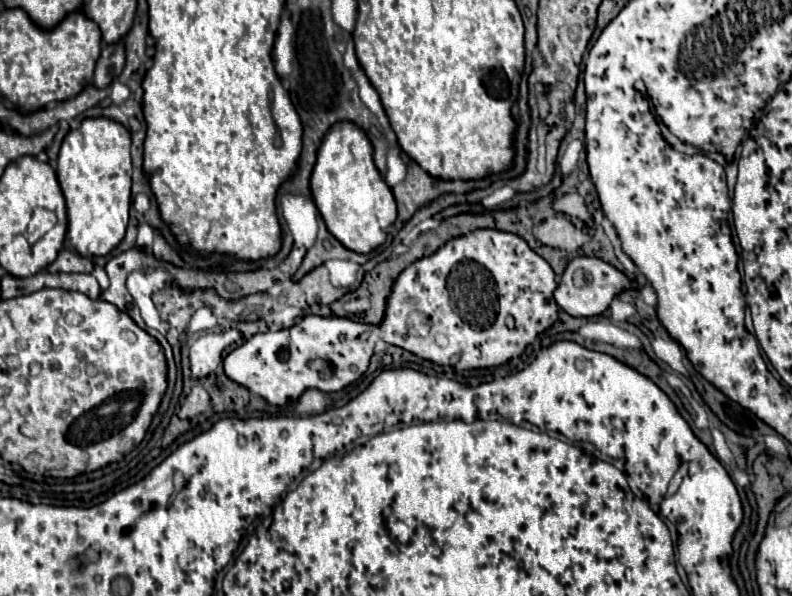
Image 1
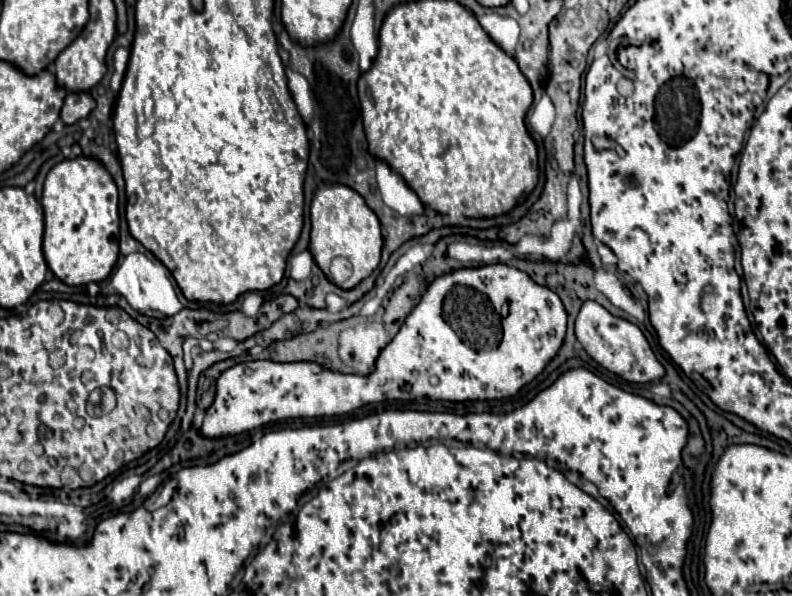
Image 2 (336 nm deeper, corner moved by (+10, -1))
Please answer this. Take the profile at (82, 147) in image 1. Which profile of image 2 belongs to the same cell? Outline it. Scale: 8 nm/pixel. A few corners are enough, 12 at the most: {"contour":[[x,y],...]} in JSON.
{"contour":[[92,157],[44,181],[44,259],[66,285],[110,275],[118,189]]}

